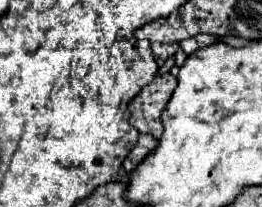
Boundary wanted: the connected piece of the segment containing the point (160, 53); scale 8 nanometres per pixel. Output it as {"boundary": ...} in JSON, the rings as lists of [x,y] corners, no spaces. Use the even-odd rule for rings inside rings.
{"boundary":[[[154,42],[152,44],[152,52],[154,52],[154,60],[156,60],[156,64],[158,66],[162,66],[164,64],[164,60],[168,58],[168,56],[174,56],[174,52],[178,50],[178,44],[158,44],[158,42]]]}

